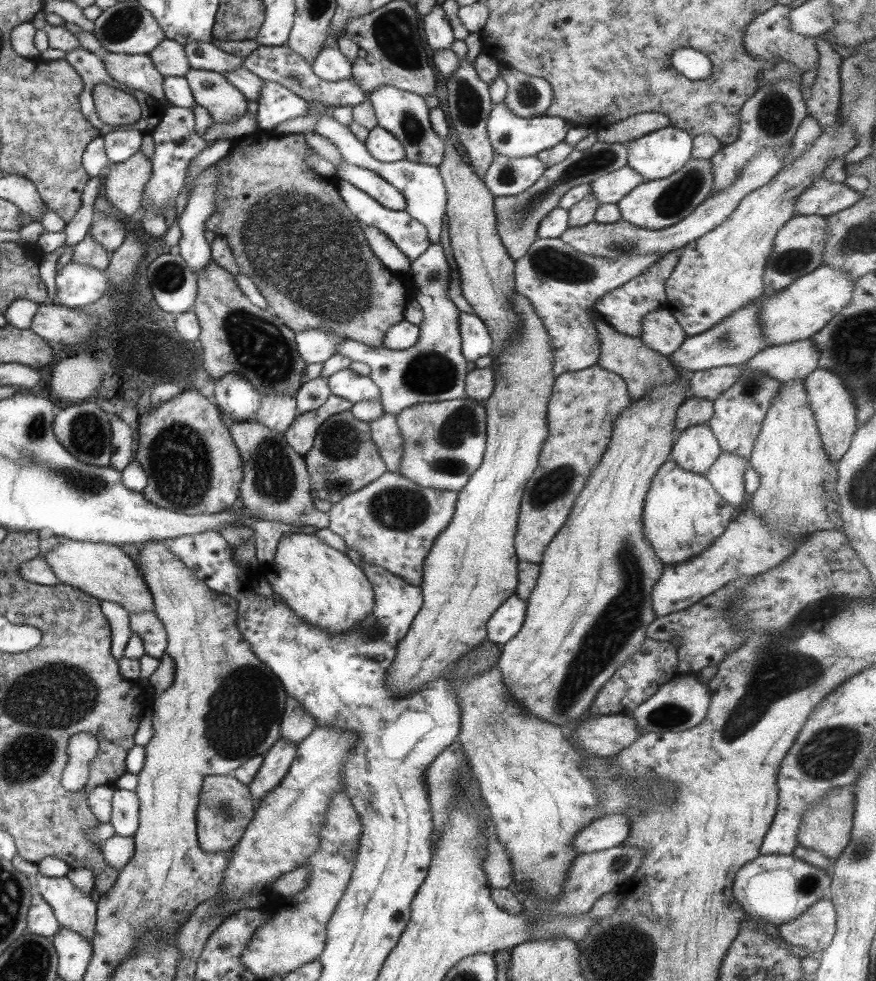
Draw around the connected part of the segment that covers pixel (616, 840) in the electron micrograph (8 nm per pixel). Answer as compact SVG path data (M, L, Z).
M623 815L595 819L573 835L570 847L577 855L616 847L628 837L629 827L629 818Z

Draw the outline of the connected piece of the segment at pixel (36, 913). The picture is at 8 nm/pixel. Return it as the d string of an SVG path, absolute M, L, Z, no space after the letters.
M33 890L30 903L31 906L26 916L26 932L36 934L37 936L53 936L60 926L54 917L51 907L35 890Z

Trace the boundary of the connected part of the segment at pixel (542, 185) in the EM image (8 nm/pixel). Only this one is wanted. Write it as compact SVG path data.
M595 141L590 148L583 151L572 149L565 160L548 166L539 178L527 189L513 196L494 197L496 231L506 253L514 262L526 254L532 242L535 242L537 229L541 220L553 208L557 207L561 196L580 184L590 184L603 174L609 174L627 164L627 147L622 142L613 144Z

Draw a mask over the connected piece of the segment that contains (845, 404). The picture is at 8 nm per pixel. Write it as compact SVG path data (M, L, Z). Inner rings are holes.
M817 367L804 378L804 387L807 406L813 411L822 447L827 458L831 462L836 462L849 448L851 439L858 428L857 410L851 400L849 389L844 387L844 382L836 374L821 367Z

